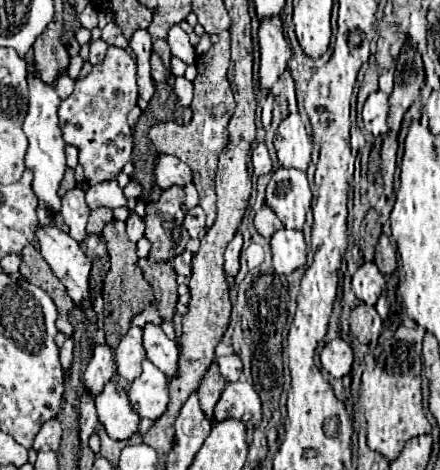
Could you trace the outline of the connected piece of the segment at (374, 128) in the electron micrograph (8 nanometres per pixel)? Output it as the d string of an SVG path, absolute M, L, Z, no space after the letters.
M381 90L371 92L369 98L363 104L363 124L365 124L365 130L369 130L373 136L387 134L389 132L387 114L389 114L387 94L383 94Z

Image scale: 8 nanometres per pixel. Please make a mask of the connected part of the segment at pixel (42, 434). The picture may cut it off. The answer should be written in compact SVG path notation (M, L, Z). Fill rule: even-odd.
M49 420L47 424L43 424L43 428L39 430L39 434L35 436L35 444L33 448L35 450L53 450L57 452L59 450L59 442L61 442L61 424L59 420Z

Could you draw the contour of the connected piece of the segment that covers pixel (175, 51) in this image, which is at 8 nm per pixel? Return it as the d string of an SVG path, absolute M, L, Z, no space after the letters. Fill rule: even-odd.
M175 24L175 26L169 30L167 42L169 42L169 46L171 46L171 54L173 54L175 58L183 60L187 66L195 62L195 58L197 58L195 48L191 46L189 36L185 34L185 30L183 30L179 24Z

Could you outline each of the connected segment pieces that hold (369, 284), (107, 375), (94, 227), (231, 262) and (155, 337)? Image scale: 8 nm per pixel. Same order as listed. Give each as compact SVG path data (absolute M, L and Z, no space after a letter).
M365 262L353 274L353 292L359 300L363 300L369 306L373 306L377 302L383 286L385 286L385 278L377 270L375 262Z
M107 344L95 346L93 358L83 374L85 388L89 388L93 396L97 396L97 392L101 392L101 388L111 380L111 376L113 376L113 350Z
M97 208L91 212L89 222L87 222L87 232L89 234L99 234L107 222L113 220L113 210L111 208Z
M237 232L235 238L229 242L229 246L225 250L225 274L229 278L237 276L237 272L239 272L239 252L241 252L241 244L243 244L243 238Z
M147 324L143 328L143 344L147 350L147 358L171 380L179 370L179 348L177 342L169 340L163 330L155 324Z

